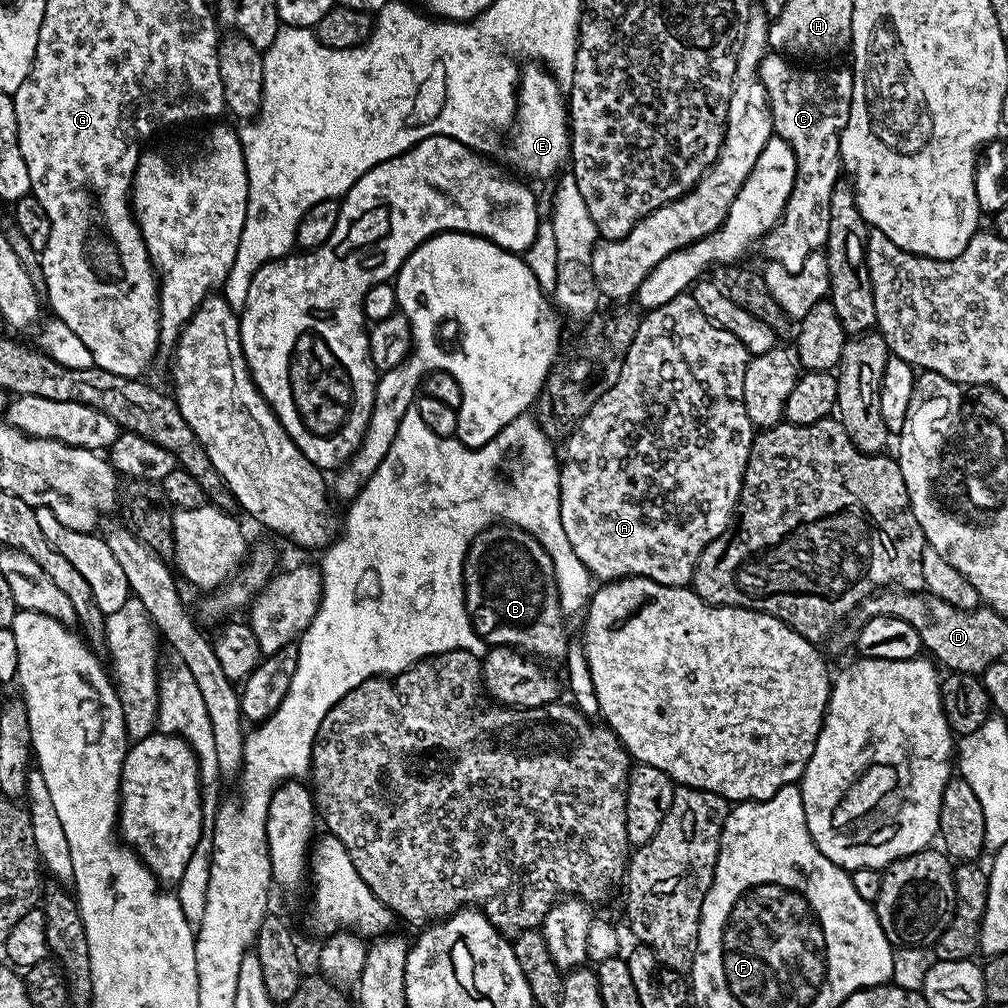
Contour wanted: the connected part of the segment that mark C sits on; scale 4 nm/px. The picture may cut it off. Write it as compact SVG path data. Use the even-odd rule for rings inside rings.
M769 54L760 64L760 81L768 95L768 105L772 111L772 130L794 150L796 159L796 181L794 190L784 207L780 221L762 237L767 259L774 264L786 266L786 270L796 272L812 252L819 252L828 241L830 230L830 194L836 189L842 176L840 163L840 136L844 133L850 118L850 102L854 94L851 67L832 68L829 72L819 72L816 68L799 68L799 63L779 54Z

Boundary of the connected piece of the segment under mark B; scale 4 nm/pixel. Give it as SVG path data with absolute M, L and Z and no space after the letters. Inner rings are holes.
M503 522L492 525L491 528L483 528L483 530L474 537L472 545L468 547L468 557L464 560L464 604L468 608L468 614L472 617L472 629L477 636L483 638L489 645L506 644L515 646L525 654L531 654L536 658L544 658L540 656L560 656L567 657L568 645L570 637L564 629L565 613L560 610L560 595L558 594L558 586L556 585L556 575L554 574L554 562L550 558L550 554L537 542L531 532L526 532L521 528L513 528L511 524Z

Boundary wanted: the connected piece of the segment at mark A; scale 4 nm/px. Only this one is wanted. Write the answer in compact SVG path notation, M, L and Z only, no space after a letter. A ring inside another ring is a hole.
M690 294L674 298L662 306L643 313L640 325L638 326L638 334L634 334L634 342L630 342L629 352L625 356L625 364L622 366L622 372L618 377L618 382L614 383L614 386L611 386L610 390L603 393L602 396L594 402L594 406L591 407L590 412L582 418L580 424L577 424L574 431L570 433L566 439L566 443L563 445L563 447L565 447L564 452L562 448L562 463L560 466L560 509L562 510L562 526L566 530L566 538L570 541L570 546L574 550L574 554L578 554L578 562L582 562L582 566L586 566L586 570L597 581L611 582L613 580L627 580L630 576L644 576L647 580L653 580L654 582L665 584L671 588L682 588L691 585L692 575L694 574L696 563L702 554L702 550L707 544L714 542L714 538L718 538L718 534L722 534L727 530L736 511L736 501L740 499L740 484L744 480L744 466L748 462L748 451L752 449L752 437L754 435L754 427L751 424L750 418L748 418L743 400L744 374L746 373L749 359L750 357L746 346L742 346L742 342L738 342L738 338L734 338L734 334L722 330L718 325L712 323L711 320L705 318L702 314L702 310L698 310L698 302L694 302L694 298ZM674 468L678 468L676 474L682 476L682 478L678 478L678 480L682 480L682 484L678 484L676 480L672 480L672 478L674 478L674 472L672 472ZM672 494L682 494L682 496L714 496L714 498L686 498L688 502L684 502L684 498L672 498Z

